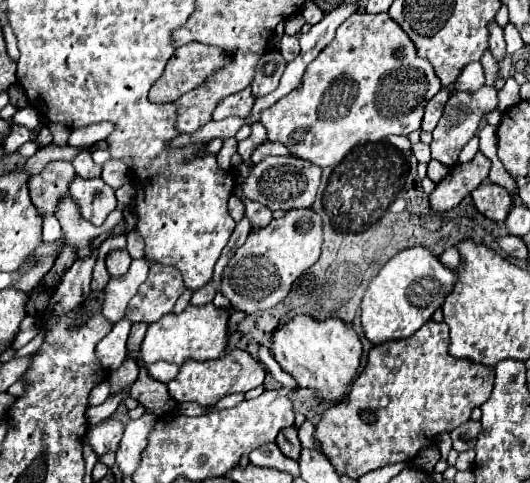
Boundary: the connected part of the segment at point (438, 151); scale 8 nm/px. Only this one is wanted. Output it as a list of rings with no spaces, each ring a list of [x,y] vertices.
[[[482,86],[478,92],[474,94],[468,94],[468,92],[452,92],[448,104],[446,104],[446,110],[444,110],[444,116],[440,118],[438,126],[434,128],[432,136],[434,140],[430,142],[430,148],[432,148],[432,158],[438,160],[440,164],[444,166],[454,166],[458,162],[458,154],[460,150],[468,144],[468,140],[476,134],[478,130],[478,122],[482,120],[484,112],[486,110],[494,110],[498,106],[498,94],[496,94],[496,88],[492,86]]]

